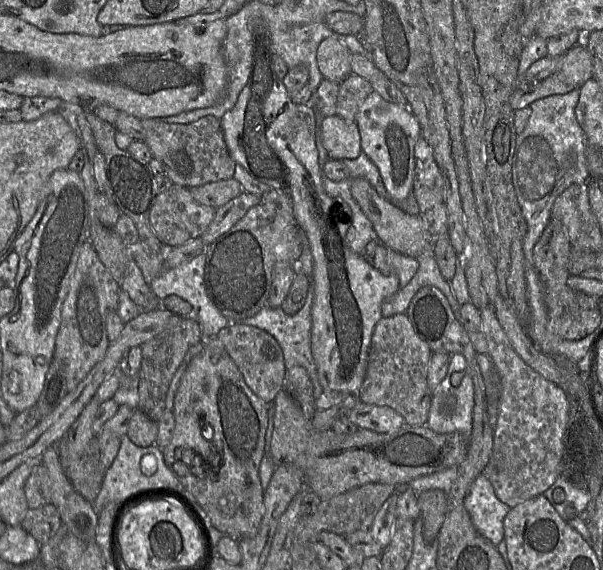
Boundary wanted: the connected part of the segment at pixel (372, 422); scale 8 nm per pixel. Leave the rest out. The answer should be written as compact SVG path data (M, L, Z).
M360 403L347 416L358 428L377 433L393 433L405 425L404 418L388 406Z

